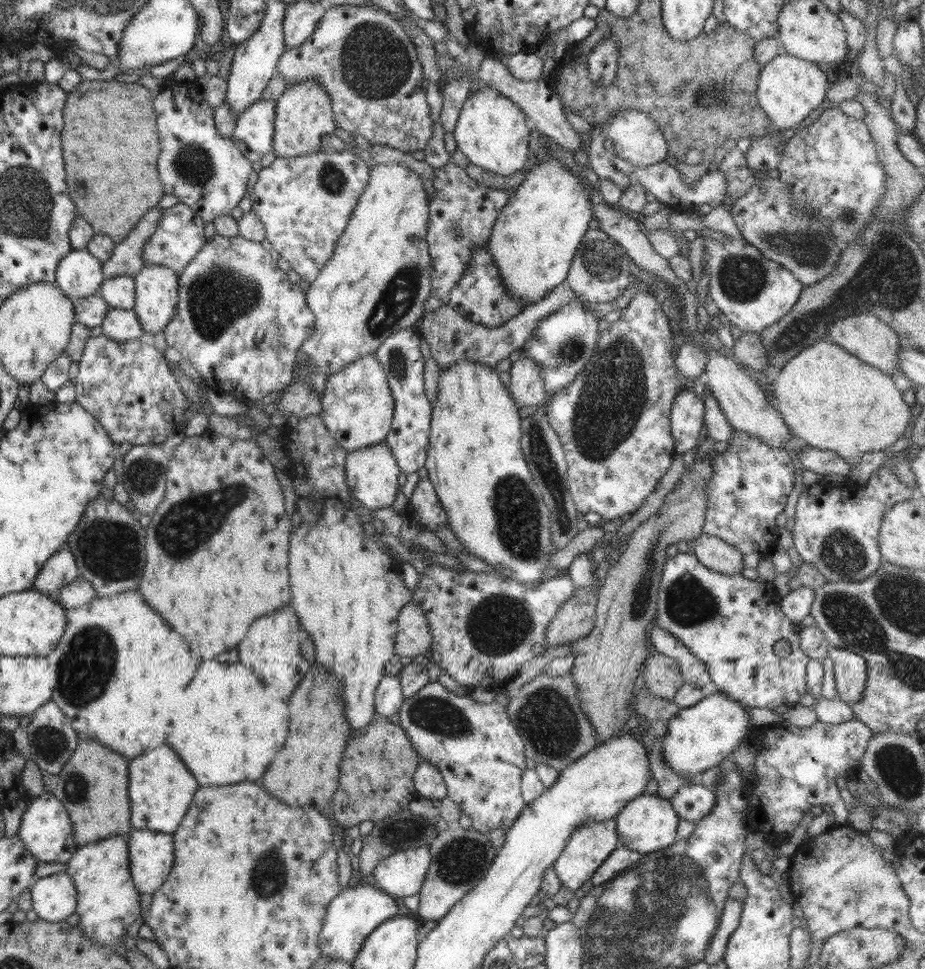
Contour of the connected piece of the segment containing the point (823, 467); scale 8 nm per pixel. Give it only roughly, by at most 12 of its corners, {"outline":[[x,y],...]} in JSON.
{"outline":[[810,445],[800,448],[798,460],[822,476],[846,477],[854,468],[834,451]]}

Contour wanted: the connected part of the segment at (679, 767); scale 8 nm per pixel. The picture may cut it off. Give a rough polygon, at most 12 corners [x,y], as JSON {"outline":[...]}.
{"outline":[[723,691],[668,721],[663,756],[695,779],[734,754],[752,727]]}

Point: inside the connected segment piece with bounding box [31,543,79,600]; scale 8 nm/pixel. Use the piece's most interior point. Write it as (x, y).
(60, 569)

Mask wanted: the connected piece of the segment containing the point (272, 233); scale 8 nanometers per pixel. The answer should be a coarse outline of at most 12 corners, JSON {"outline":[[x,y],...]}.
{"outline":[[352,151],[276,158],[252,212],[301,278],[332,258],[370,167]]}

